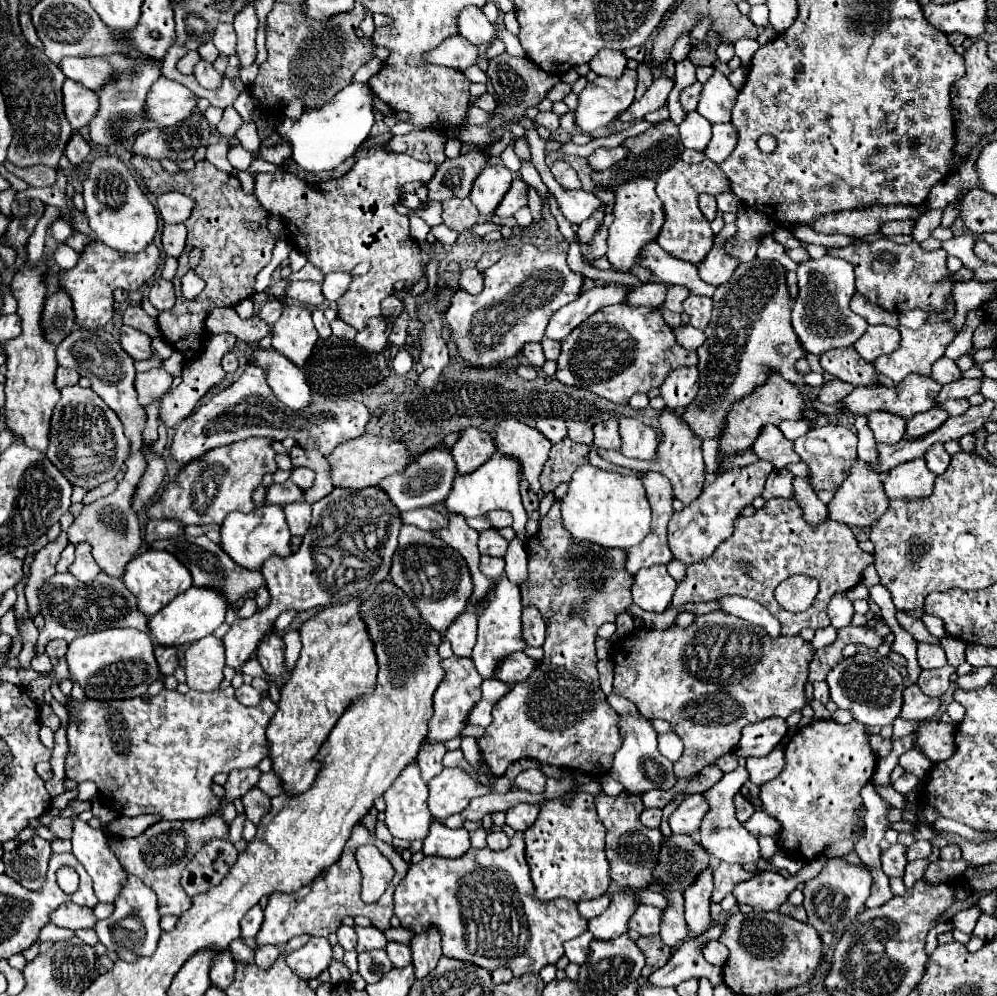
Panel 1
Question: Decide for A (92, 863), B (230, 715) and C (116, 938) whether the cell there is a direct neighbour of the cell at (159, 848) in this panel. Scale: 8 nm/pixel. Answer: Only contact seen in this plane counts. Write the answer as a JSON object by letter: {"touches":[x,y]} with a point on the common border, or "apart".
{"A":{"touches":[113,852]},"B":{"touches":[190,818]},"C":{"touches":[148,887]}}

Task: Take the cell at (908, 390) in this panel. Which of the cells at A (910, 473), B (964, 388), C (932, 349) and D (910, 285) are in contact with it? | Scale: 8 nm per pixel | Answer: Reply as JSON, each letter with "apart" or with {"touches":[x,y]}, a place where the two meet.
{"A":"apart","B":{"touches":[937,395]},"C":{"touches":[911,373]},"D":"apart"}

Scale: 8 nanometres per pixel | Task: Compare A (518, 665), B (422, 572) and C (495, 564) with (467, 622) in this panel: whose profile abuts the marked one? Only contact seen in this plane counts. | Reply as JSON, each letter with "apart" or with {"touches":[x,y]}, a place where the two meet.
{"A":"apart","B":{"touches":[454,620]},"C":"apart"}

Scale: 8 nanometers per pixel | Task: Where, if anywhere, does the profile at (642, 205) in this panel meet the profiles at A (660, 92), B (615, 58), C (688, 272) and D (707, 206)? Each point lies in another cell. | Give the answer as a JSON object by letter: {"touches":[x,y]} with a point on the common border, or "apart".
{"A":"apart","B":"apart","C":{"touches":[644,250]},"D":"apart"}

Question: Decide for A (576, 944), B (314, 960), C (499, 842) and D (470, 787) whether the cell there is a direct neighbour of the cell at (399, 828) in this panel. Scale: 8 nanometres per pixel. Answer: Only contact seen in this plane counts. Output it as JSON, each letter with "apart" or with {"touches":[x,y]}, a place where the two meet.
{"A":"apart","B":"apart","C":"apart","D":{"touches":[427,801]}}

